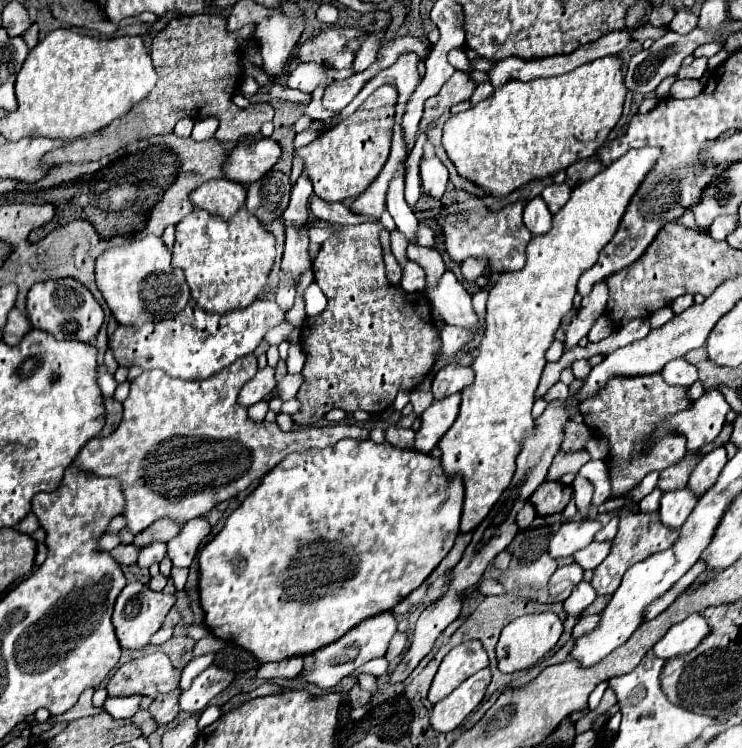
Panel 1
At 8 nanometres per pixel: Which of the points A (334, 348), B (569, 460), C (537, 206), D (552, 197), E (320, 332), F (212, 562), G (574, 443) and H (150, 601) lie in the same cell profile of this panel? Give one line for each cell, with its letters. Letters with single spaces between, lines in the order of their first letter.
A E
B
C
D
F
G
H

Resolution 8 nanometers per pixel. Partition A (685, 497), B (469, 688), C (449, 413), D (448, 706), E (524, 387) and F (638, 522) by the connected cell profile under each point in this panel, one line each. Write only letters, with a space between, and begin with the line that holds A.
A
B D
C
E
F

